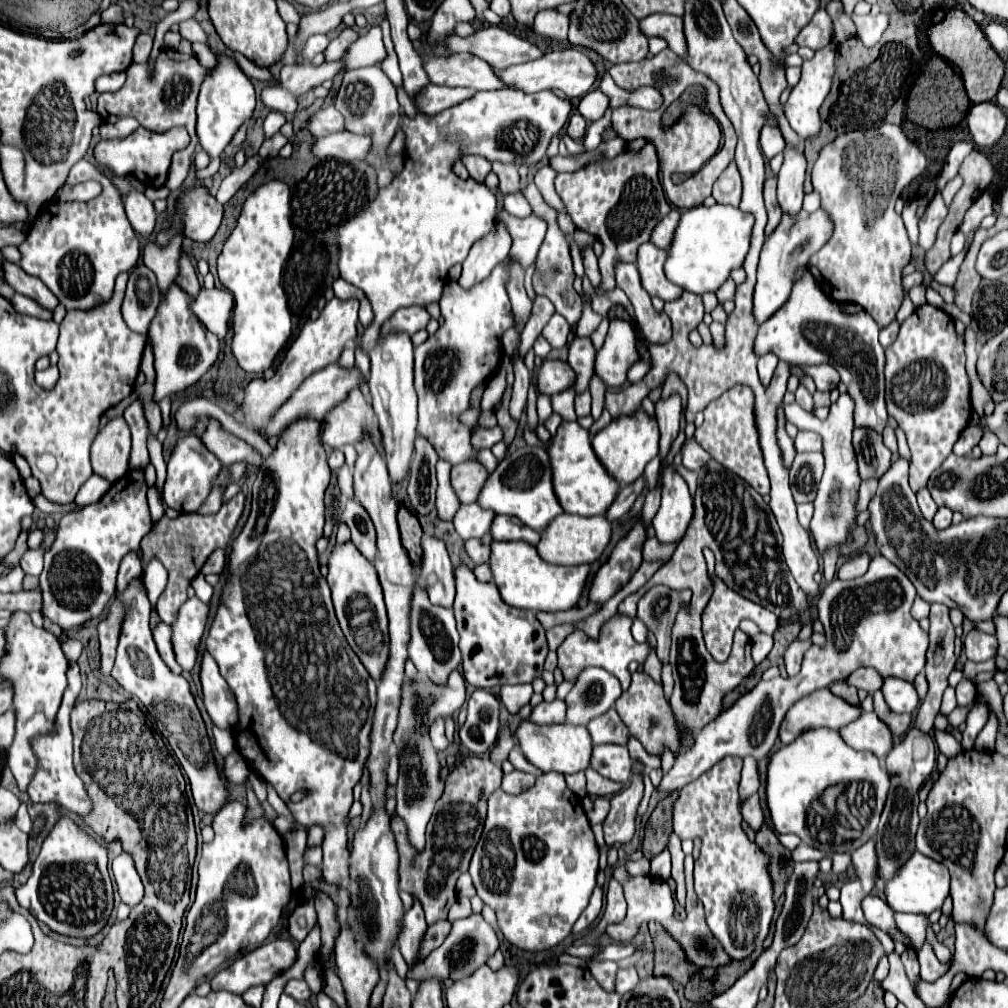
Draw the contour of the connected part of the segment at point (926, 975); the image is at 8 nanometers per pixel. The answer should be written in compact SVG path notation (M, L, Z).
M925 943L925 945L923 945L923 949L919 951L921 977L923 977L925 981L935 981L935 979L943 977L943 975L949 971L951 963L953 963L953 961L947 961L947 963L939 961L939 959L935 957L935 953L933 953L933 949L931 949L931 945L929 945L929 943Z

